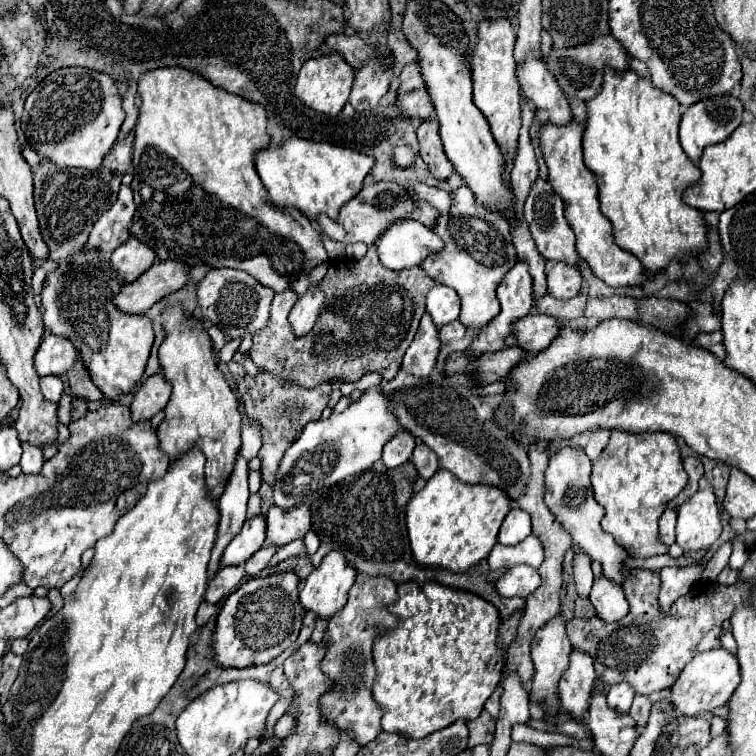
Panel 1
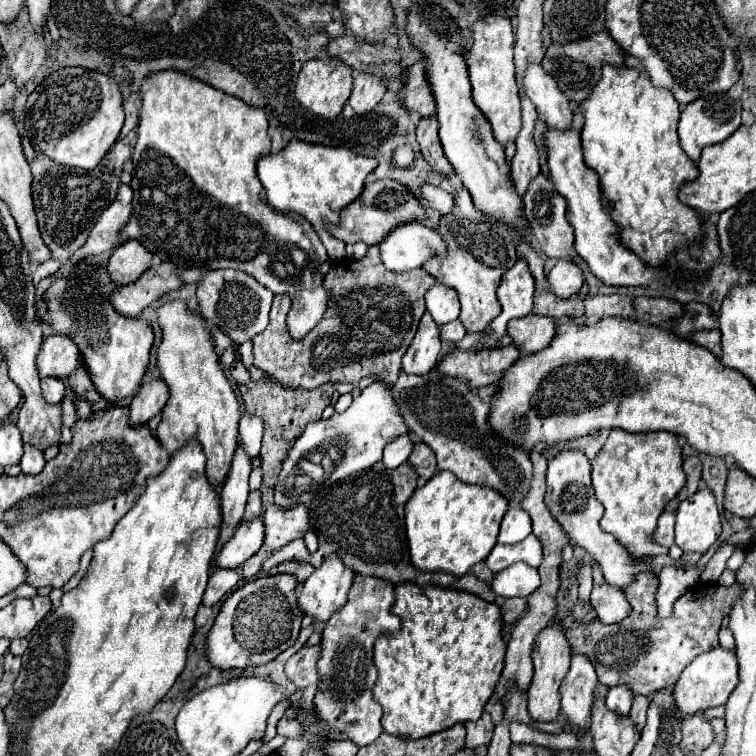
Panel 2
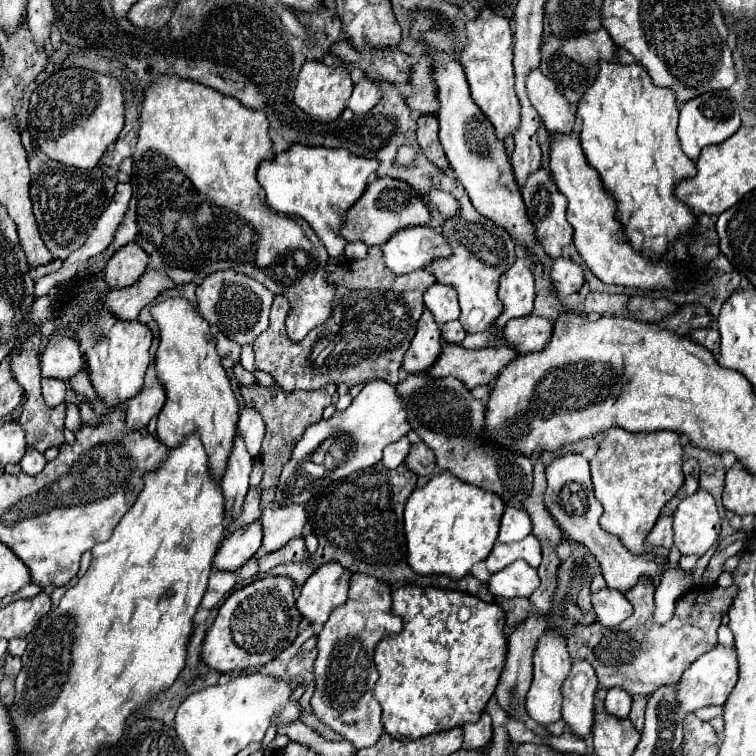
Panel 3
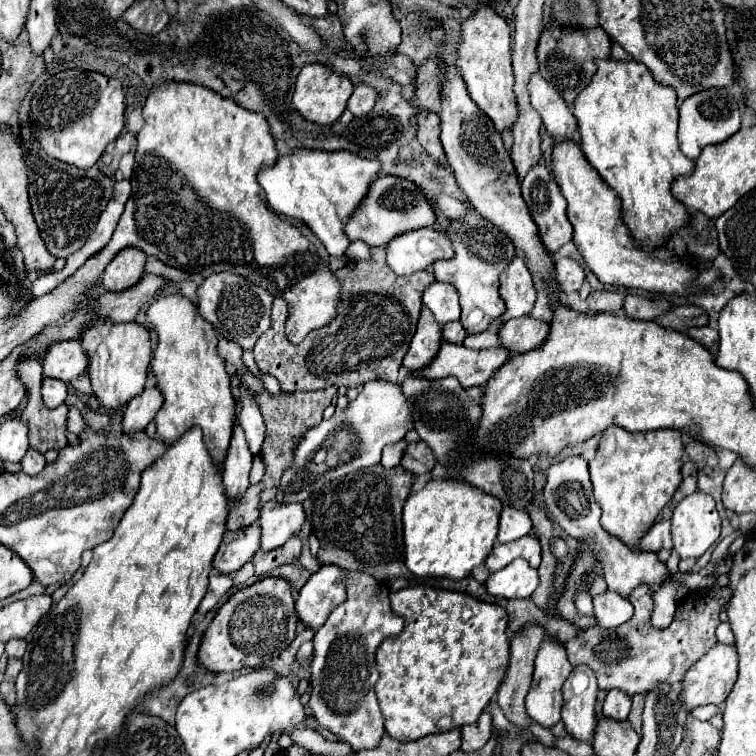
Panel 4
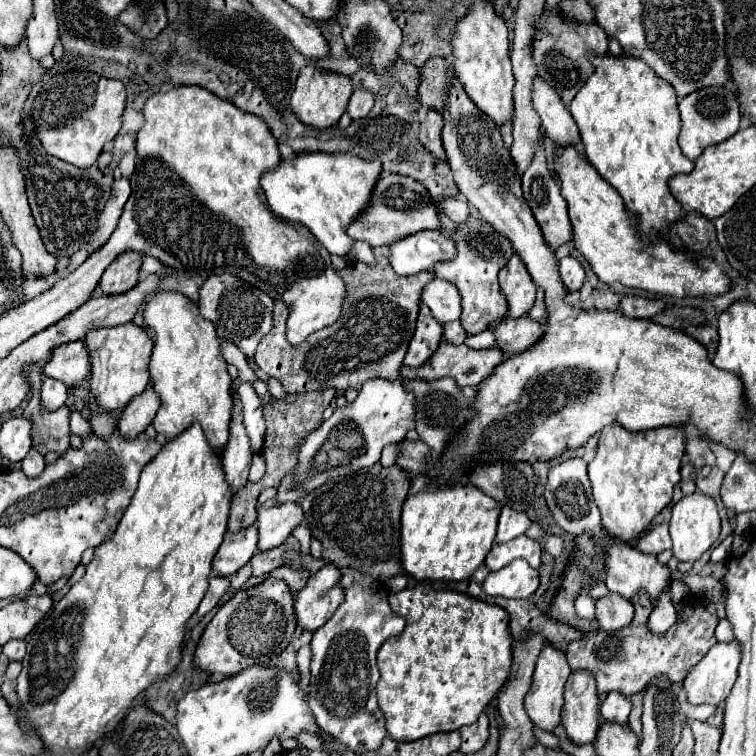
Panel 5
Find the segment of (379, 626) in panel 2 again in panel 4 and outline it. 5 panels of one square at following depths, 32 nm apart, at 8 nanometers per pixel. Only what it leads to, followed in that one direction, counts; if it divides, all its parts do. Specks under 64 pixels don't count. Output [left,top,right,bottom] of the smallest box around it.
[310,572,404,752]

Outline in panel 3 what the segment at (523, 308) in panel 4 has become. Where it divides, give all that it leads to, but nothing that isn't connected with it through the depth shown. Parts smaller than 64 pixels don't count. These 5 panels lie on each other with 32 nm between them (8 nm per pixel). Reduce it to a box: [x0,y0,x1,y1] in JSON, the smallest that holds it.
[494,258,534,338]

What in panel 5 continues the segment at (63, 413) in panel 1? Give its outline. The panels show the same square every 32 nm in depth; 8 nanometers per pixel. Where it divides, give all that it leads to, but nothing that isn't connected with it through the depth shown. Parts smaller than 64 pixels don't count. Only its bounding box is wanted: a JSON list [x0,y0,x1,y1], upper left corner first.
[70,410,90,438]

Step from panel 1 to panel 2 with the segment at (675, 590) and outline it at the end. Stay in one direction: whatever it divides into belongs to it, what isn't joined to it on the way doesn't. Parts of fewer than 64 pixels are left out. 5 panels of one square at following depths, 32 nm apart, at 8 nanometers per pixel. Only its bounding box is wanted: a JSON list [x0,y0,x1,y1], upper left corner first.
[656,566,700,618]

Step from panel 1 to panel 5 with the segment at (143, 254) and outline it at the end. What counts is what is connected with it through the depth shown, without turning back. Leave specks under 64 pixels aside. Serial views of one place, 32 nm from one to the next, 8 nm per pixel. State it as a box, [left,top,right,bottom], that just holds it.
[100,250,144,294]

